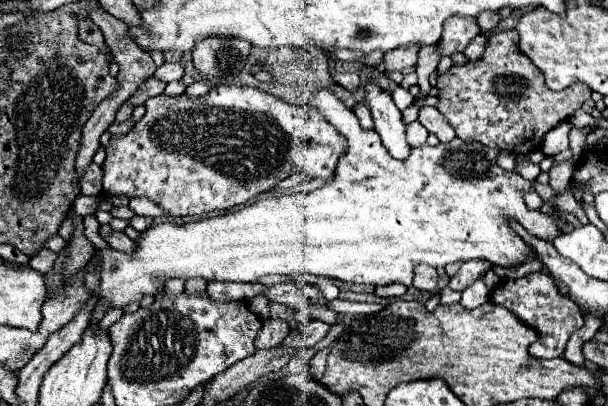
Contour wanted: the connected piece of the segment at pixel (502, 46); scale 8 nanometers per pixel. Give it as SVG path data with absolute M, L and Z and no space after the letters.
M493 32L487 36L485 52L479 60L469 60L465 64L453 64L445 74L437 80L439 88L439 104L435 106L455 128L457 138L465 142L479 142L487 148L509 152L509 154L529 154L537 148L541 148L543 136L555 128L555 124L567 120L575 110L581 108L585 100L591 98L591 88L587 84L577 82L571 84L567 90L553 92L547 90L543 84L543 76L539 76L539 70L535 70L535 64L527 60L517 48L517 32Z

